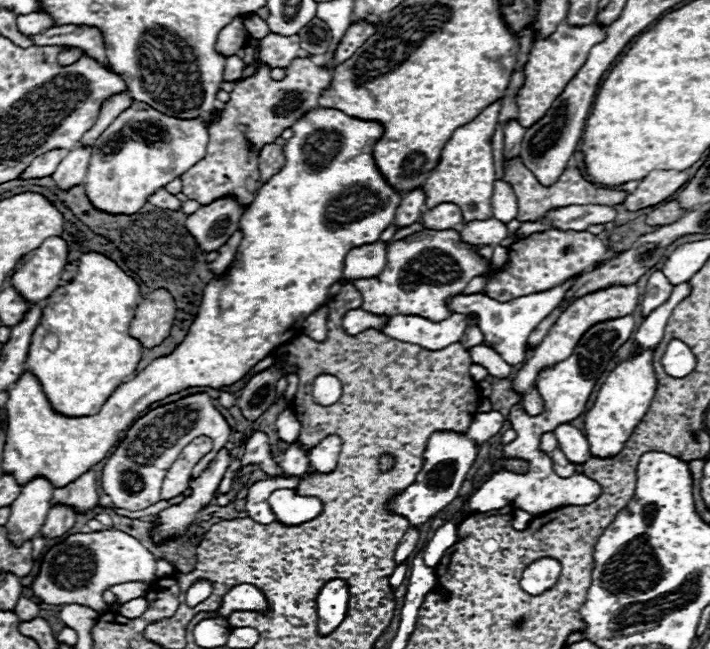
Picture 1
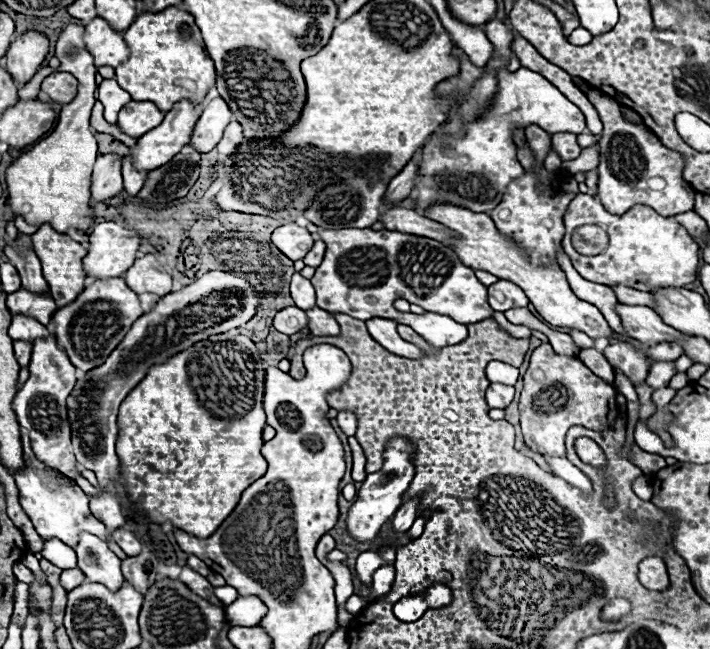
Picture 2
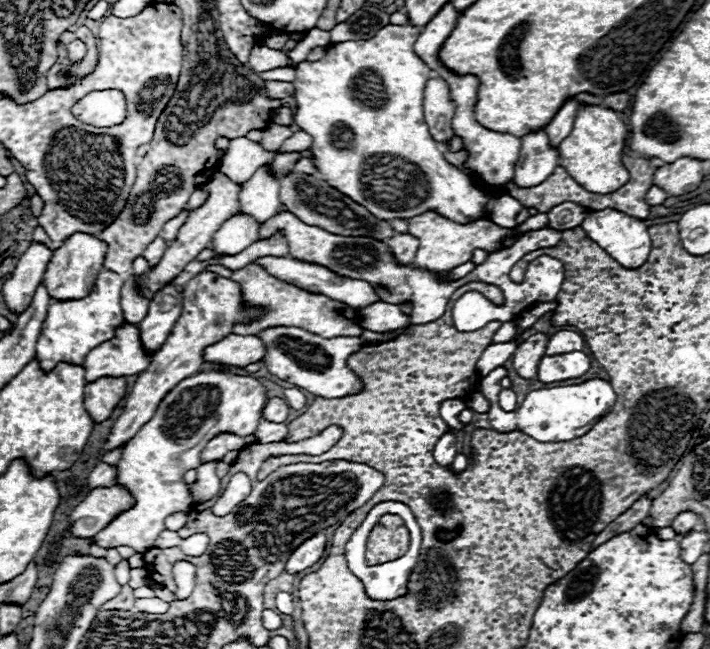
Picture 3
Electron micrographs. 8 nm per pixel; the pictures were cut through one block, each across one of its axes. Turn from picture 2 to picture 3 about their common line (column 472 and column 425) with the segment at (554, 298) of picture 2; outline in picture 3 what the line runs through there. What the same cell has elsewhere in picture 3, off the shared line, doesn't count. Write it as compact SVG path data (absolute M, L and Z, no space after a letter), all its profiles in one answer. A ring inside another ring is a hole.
M424 212L424 214L408 220L408 234L416 236L420 240L420 246L418 246L418 252L414 258L416 268L424 268L430 272L446 272L446 270L452 270L452 268L468 262L470 252L474 252L474 248L486 248L488 252L490 252L490 248L498 248L498 244L506 238L506 234L510 234L510 230L498 228L488 218L476 220L474 224L456 224L434 212Z

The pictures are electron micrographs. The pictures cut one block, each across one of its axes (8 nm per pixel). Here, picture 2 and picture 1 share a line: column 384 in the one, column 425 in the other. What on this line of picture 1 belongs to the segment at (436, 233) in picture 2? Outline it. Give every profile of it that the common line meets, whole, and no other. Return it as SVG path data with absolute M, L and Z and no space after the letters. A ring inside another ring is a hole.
M440 204L422 216L422 224L428 230L448 230L462 222L462 212L454 204Z

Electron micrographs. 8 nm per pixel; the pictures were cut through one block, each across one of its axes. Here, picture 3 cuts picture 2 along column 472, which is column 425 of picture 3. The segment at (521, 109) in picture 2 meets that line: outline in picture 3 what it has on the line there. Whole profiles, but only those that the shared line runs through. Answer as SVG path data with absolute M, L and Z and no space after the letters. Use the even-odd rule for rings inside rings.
M388 24L382 30L378 30L378 34L374 38L368 40L348 40L348 42L338 42L338 44L330 44L326 48L326 56L322 60L316 62L300 62L298 70L296 70L296 80L294 80L294 98L296 98L296 114L294 114L294 122L308 132L314 142L312 142L312 152L314 152L314 164L316 170L320 172L318 176L322 180L326 180L328 184L334 184L334 188L340 188L340 192L344 192L346 196L350 196L352 200L358 200L358 204L362 204L364 208L370 208L370 212L374 212L374 216L378 216L380 220L392 220L392 218L412 218L418 216L426 210L434 210L440 216L458 222L458 224L468 224L474 222L478 218L484 218L486 214L486 204L490 200L490 194L486 194L484 190L480 190L468 174L464 174L462 170L458 170L456 166L452 166L446 158L444 158L444 150L442 146L438 146L438 142L432 138L428 124L424 122L424 110L422 110L422 100L424 100L424 86L426 80L430 80L430 76L436 76L436 72L432 72L416 54L414 54L414 42L418 38L422 30L418 26L394 26ZM390 160L406 160L406 164L390 164Z

